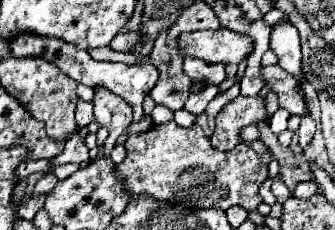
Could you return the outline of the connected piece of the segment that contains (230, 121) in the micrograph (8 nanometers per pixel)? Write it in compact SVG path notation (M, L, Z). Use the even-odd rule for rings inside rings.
M238 95L216 115L216 133L210 137L210 143L218 151L230 151L242 143L240 131L248 125L258 125L268 119L262 97L244 97Z

